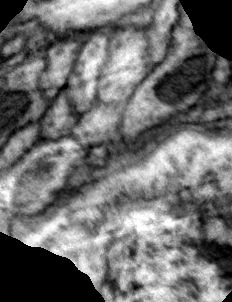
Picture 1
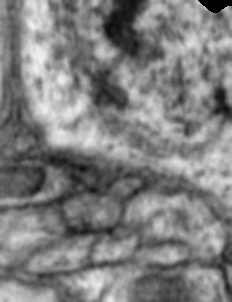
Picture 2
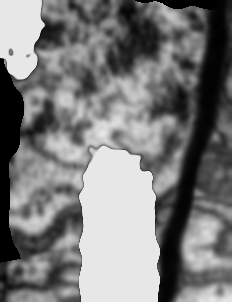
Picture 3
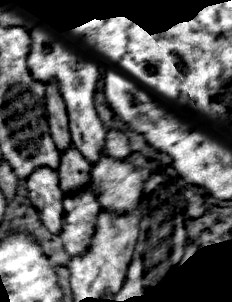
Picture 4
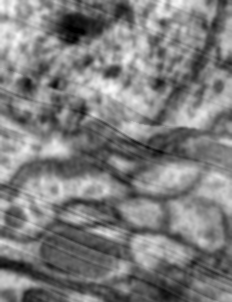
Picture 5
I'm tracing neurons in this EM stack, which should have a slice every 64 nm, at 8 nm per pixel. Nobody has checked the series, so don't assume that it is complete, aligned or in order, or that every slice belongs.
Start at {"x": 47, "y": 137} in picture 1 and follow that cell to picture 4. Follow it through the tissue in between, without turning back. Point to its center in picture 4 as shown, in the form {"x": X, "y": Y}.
{"x": 73, "y": 172}

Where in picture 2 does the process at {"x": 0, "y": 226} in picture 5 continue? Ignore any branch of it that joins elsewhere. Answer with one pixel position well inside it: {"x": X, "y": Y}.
{"x": 189, "y": 217}

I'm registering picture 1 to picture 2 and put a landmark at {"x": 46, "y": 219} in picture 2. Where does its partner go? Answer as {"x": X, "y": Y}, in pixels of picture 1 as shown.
{"x": 129, "y": 75}

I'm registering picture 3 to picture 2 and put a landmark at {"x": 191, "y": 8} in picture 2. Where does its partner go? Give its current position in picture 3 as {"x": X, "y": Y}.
{"x": 73, "y": 24}

